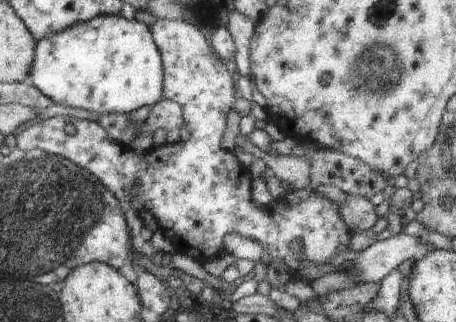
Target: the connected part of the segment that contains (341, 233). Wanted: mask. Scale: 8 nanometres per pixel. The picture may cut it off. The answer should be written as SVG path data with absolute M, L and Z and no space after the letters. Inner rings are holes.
M160 18L157 19L154 25L152 25L150 28L153 35L153 40L155 41L155 44L158 46L159 52L161 53L161 60L163 65L163 97L181 104L181 107L184 109L184 124L190 132L189 141L180 141L175 144L164 143L159 146L153 146L141 155L136 155L136 153L134 153L134 151L130 149L130 147L122 145L120 142L117 142L116 140L110 138L106 131L104 131L104 128L96 122L81 120L72 116L55 116L45 120L40 119L38 121L34 121L34 123L29 123L28 125L23 126L19 131L16 132L17 147L21 150L24 150L25 152L33 150L34 148L38 148L42 151L45 151L46 153L66 158L72 163L83 167L86 171L89 171L92 175L94 175L98 182L103 183L104 187L106 187L108 191L111 191L111 194L115 195L115 198L119 201L119 205L120 207L122 207L124 213L126 213L130 207L132 207L132 209L136 210L138 213L140 212L141 207L147 209L157 220L160 231L162 231L164 236L170 239L171 243L178 249L178 251L184 255L190 255L190 257L193 257L193 259L201 265L204 265L204 263L206 263L209 259L212 259L212 257L216 258L225 254L223 241L224 237L226 237L228 233L240 233L241 236L259 241L263 249L269 249L272 259L276 259L276 257L285 259L287 265L291 269L290 271L292 271L291 273L293 277L297 278L298 280L300 280L298 269L300 269L301 260L299 260L295 256L294 252L290 250L290 243L292 243L292 241L300 241L300 243L303 244L302 249L306 256L304 259L317 263L334 263L329 262L328 259L330 259L330 257L334 257L334 253L336 253L336 251L350 251L350 249L348 249L348 243L349 239L352 237L352 233L349 231L347 225L344 223L344 220L341 218L341 215L339 214L335 203L332 200L325 198L323 195L318 195L318 193L316 192L312 193L307 201L304 201L300 203L300 205L296 206L289 205L287 201L282 200L274 201L270 206L255 206L255 203L251 196L251 183L254 177L252 177L250 169L239 162L236 156L231 151L226 151L225 149L222 149L221 146L222 136L224 135L227 124L227 113L233 109L233 105L237 100L236 95L234 95L234 81L236 78L236 74L226 62L221 61L215 55L208 40L195 25L188 23L183 19L165 20ZM68 123L72 123L72 125L74 125L75 127L75 133L73 135L66 133L66 131L64 130L64 127L66 127ZM135 180L137 180L138 185L140 185L140 193L138 193L138 195L134 195L130 190L132 185L136 183Z

